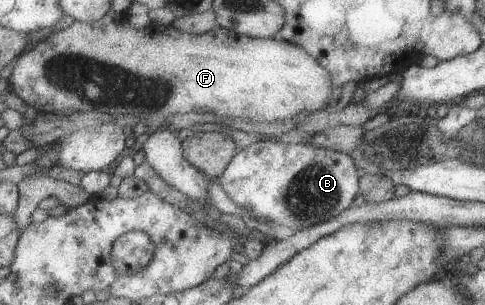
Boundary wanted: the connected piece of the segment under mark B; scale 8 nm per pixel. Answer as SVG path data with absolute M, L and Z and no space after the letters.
M269 139L242 149L217 181L237 204L251 209L257 220L263 220L261 227L268 229L284 225L293 231L299 231L324 222L352 206L355 193L358 192L358 178L359 171L354 161L343 152L316 147L310 143L281 143Z

